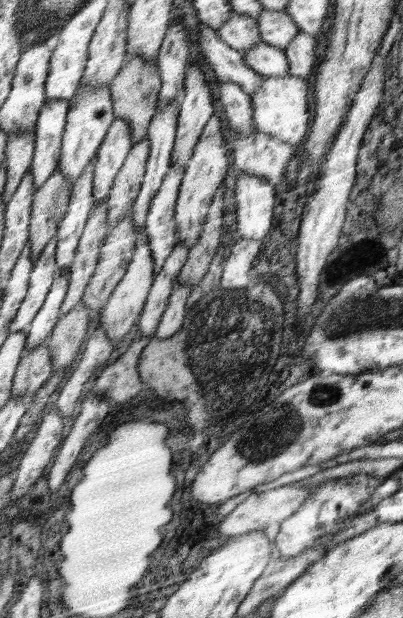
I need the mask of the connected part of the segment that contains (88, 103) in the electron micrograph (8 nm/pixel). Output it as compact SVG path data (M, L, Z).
M109 85L102 87L80 87L75 96L70 100L71 108L67 113L63 140L61 143L61 156L59 159L59 170L72 185L83 175L88 165L98 155L99 148L114 123L114 99L111 97Z

